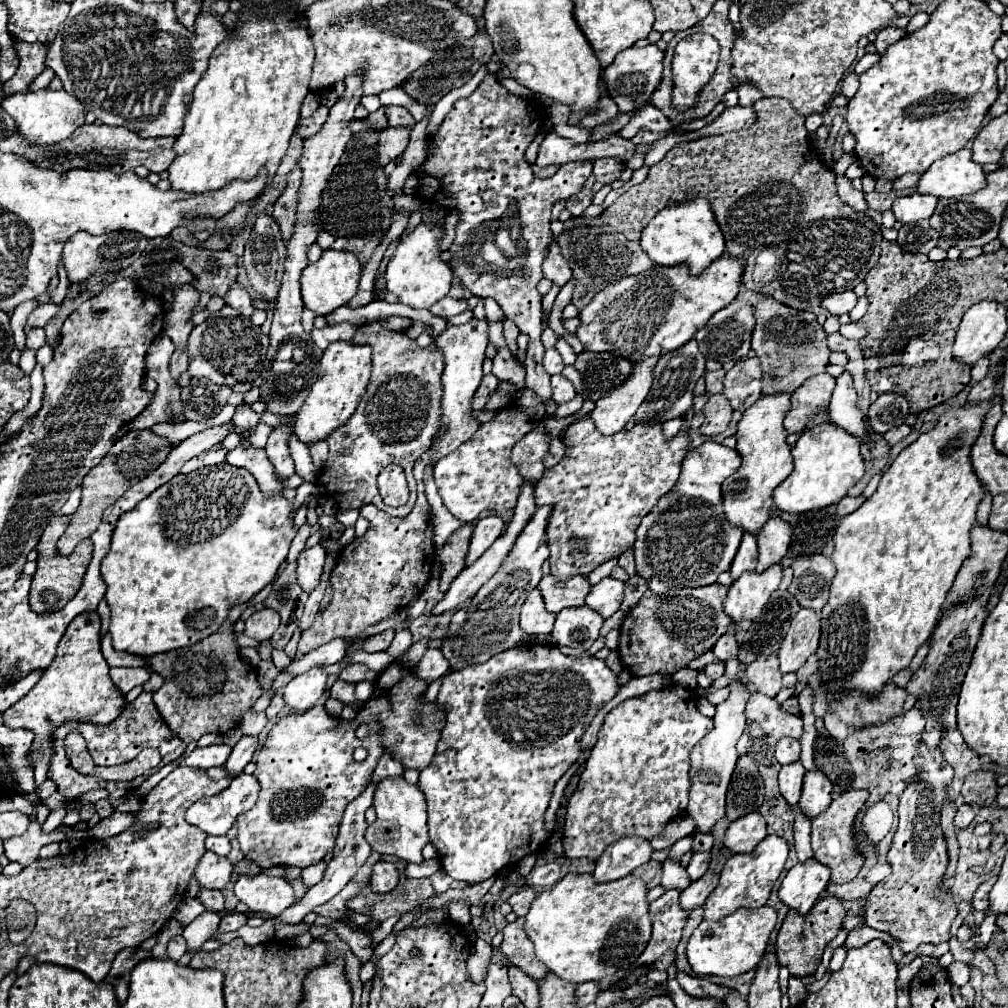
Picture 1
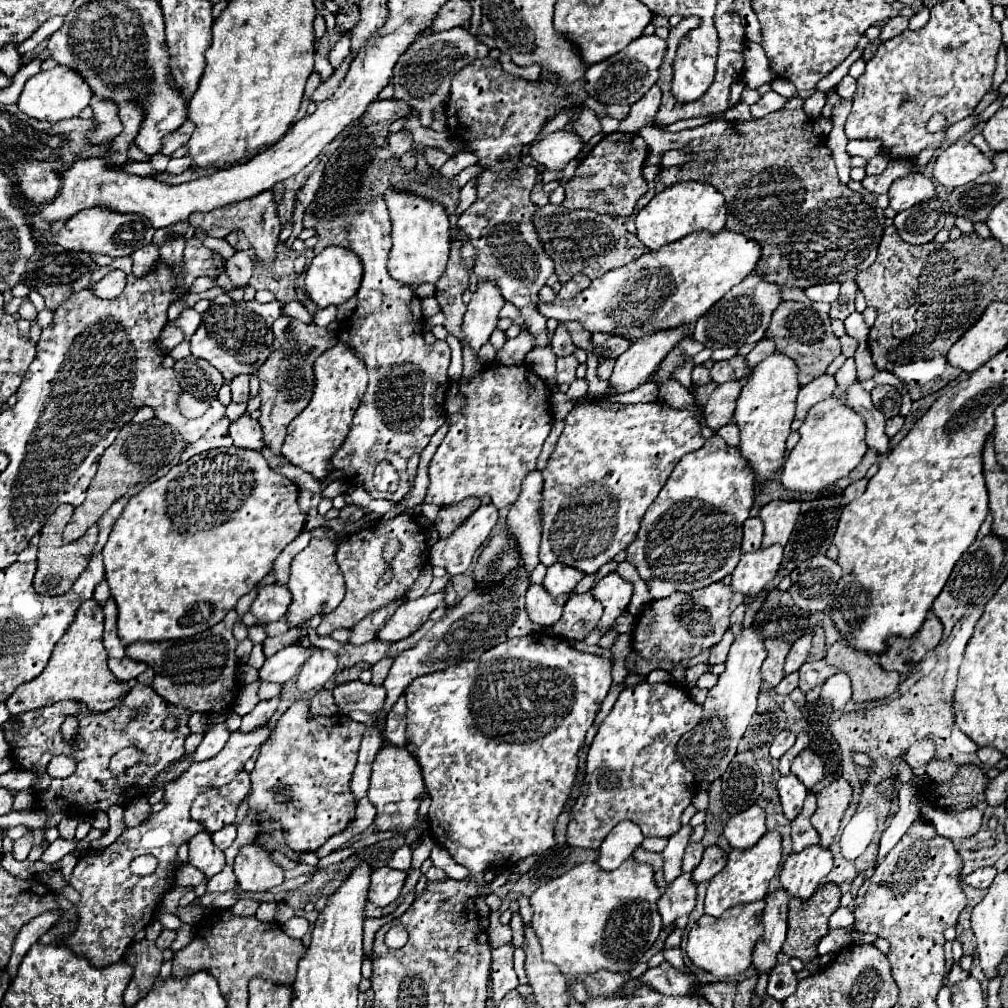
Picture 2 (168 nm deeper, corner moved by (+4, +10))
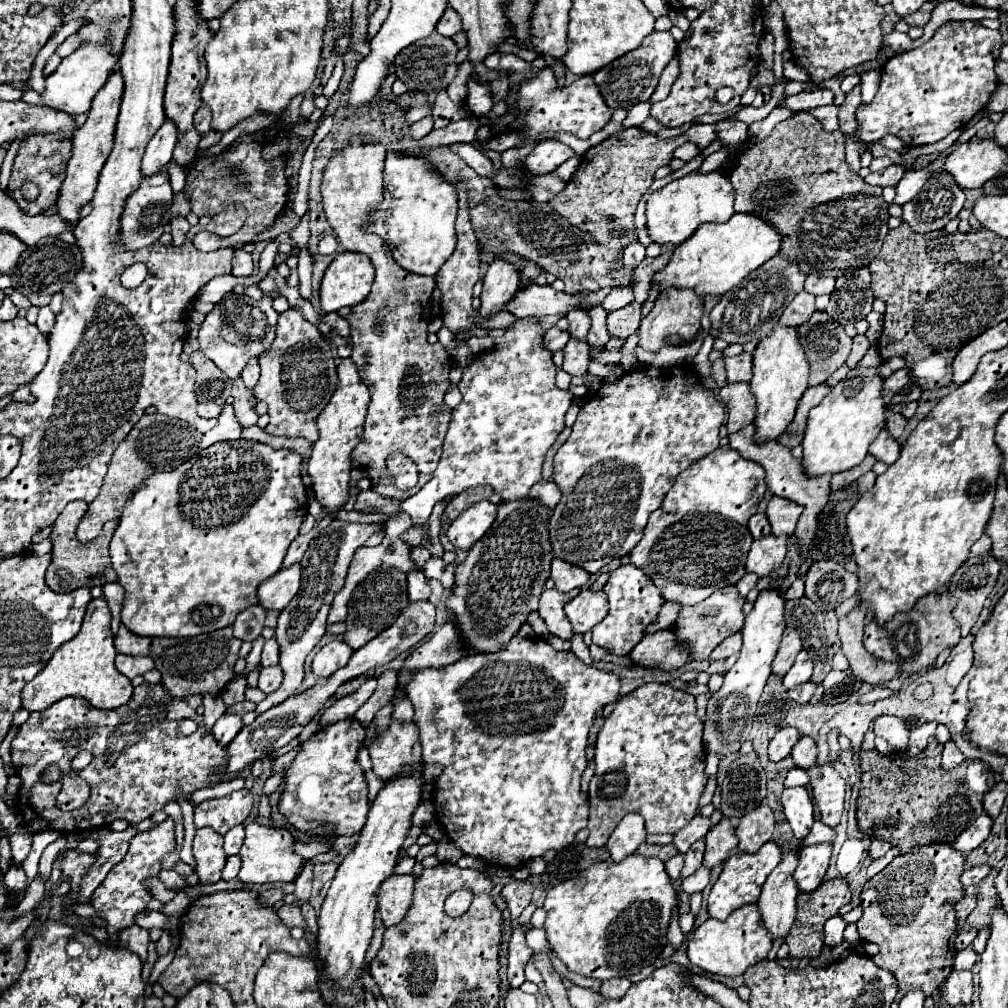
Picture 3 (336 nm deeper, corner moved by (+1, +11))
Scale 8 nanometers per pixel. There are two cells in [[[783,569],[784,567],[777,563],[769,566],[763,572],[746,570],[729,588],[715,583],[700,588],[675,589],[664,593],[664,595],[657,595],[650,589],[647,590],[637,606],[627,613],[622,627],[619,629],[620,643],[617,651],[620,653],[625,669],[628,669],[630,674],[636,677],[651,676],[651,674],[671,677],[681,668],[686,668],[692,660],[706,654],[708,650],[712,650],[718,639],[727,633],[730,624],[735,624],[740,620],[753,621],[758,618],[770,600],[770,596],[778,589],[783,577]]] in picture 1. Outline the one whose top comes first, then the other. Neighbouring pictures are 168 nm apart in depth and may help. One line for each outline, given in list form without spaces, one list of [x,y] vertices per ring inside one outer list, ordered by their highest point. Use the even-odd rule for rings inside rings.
[[[777,563],[763,572],[746,570],[734,581],[723,602],[724,612],[732,618],[734,624],[736,621],[753,621],[758,618],[770,596],[778,589],[783,569]]]
[[[711,584],[700,588],[671,590],[664,595],[647,590],[637,606],[624,618],[620,627],[617,651],[625,669],[636,677],[661,674],[673,676],[702,654],[712,650],[718,639],[727,633],[732,618],[724,612],[723,602],[729,588]]]

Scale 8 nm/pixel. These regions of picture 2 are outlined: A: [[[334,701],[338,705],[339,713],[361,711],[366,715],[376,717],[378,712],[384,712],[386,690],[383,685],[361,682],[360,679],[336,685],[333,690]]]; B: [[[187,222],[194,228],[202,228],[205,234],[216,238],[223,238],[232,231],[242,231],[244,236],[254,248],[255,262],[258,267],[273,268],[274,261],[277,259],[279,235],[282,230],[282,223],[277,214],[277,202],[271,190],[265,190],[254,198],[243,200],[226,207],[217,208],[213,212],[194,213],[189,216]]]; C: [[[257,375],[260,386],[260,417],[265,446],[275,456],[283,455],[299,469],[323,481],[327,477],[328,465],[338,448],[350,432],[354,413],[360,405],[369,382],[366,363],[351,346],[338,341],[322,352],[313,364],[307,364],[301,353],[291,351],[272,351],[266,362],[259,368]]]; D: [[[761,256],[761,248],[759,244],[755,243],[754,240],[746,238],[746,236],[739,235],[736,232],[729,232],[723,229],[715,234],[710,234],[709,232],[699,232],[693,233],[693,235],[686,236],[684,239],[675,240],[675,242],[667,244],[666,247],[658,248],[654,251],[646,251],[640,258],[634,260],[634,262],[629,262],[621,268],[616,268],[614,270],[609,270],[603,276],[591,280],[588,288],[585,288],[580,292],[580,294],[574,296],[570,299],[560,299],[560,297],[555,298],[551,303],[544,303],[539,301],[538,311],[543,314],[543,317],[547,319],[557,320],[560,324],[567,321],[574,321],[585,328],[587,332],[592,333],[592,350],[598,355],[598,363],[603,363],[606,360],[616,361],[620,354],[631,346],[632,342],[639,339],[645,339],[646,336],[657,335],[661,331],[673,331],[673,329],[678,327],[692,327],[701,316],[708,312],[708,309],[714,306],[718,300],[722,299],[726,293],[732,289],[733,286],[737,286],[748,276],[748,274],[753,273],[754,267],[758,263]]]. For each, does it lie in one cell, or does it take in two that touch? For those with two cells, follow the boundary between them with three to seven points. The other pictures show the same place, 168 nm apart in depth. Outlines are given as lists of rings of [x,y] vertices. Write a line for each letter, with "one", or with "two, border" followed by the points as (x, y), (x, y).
A: one
B: one
C: two, border (313, 364), (313, 390), (307, 404), (286, 427), (280, 448), (282, 454)
D: two, border (592, 333), (599, 331), (621, 335), (630, 343)

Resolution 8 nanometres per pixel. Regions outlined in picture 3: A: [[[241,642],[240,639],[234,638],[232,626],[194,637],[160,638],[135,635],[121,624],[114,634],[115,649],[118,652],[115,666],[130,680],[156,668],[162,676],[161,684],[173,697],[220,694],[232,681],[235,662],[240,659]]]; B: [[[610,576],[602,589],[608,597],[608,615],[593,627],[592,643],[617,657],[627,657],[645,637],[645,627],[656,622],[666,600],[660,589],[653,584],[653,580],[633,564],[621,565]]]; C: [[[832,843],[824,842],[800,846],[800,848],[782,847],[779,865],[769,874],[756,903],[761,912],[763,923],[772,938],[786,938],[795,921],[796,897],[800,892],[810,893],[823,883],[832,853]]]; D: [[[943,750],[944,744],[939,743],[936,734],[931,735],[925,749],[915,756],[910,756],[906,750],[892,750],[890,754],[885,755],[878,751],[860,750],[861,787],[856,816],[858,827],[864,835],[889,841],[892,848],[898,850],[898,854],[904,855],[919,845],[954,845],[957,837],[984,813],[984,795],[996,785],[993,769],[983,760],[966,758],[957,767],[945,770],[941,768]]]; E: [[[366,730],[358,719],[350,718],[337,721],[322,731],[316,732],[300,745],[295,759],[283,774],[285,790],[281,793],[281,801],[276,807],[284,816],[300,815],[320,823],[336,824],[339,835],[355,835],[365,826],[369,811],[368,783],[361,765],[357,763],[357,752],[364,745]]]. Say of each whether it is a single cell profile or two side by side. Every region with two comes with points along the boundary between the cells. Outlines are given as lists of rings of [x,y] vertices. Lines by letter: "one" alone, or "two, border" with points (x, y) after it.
A: two, border (118, 653), (147, 655), (153, 660), (154, 667)
B: one
C: two, border (797, 849), (797, 864), (792, 872), (792, 876), (800, 891)
D: one
E: one

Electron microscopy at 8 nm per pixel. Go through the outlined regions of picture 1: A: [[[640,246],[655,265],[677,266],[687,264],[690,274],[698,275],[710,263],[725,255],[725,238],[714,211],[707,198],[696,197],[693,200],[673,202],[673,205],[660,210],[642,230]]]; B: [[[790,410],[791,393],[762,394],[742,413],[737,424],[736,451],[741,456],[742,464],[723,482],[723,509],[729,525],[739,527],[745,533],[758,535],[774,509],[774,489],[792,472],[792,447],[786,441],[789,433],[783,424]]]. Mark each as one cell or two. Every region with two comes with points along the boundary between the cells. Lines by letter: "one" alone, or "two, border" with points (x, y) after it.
A: one
B: one

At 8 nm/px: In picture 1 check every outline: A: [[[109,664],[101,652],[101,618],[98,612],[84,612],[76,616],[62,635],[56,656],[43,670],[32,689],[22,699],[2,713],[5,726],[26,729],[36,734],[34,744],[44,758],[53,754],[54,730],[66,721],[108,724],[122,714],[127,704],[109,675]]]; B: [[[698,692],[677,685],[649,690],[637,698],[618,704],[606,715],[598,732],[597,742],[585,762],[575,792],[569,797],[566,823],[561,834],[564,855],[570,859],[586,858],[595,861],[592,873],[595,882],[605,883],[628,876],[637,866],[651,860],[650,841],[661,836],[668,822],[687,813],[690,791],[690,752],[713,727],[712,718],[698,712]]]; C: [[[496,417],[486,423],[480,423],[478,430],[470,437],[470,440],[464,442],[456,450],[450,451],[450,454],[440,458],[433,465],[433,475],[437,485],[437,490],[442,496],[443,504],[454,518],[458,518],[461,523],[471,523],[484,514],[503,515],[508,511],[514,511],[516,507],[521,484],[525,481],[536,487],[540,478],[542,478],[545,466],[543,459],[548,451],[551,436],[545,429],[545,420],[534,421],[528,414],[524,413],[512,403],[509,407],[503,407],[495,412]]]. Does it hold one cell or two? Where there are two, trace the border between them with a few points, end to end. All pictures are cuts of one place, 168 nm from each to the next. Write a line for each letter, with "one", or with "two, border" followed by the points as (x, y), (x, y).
A: one
B: two, border (649, 841), (644, 837), (634, 834), (622, 836), (611, 843), (599, 855), (597, 861)
C: two, border (536, 422), (533, 428), (513, 446), (510, 453), (510, 460), (525, 480)

